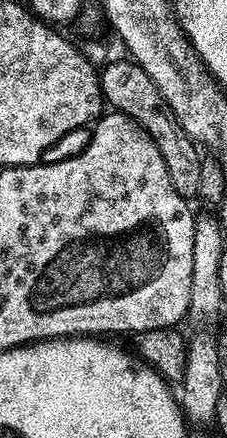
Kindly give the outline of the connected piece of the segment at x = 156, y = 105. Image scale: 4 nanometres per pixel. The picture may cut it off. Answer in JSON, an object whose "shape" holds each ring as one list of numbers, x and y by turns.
{"shape":[[133,60,114,61,107,61,98,75,103,103,111,111,133,118,145,130,146,135,156,144,156,148,160,148,160,156,164,156,164,164,168,168,168,180,172,180,172,188,176,188,176,192,180,192,182,198,197,199,200,172,204,161,203,155,198,155,199,147,171,117,164,96,160,96,160,88,152,84,152,76,148,76,148,72,144,72,144,68,140,68]]}

